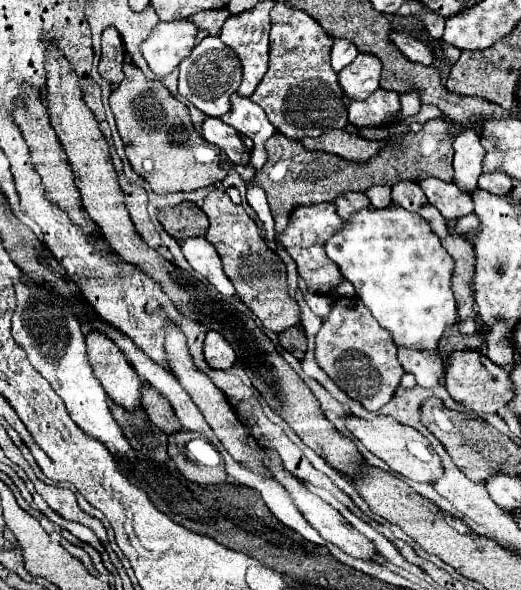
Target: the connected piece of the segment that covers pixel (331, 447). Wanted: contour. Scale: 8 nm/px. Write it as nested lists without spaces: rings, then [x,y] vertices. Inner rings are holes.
[[[48,42],[46,50],[46,104],[50,114],[50,124],[56,130],[70,166],[74,170],[74,184],[82,194],[82,206],[88,212],[88,216],[98,224],[98,228],[104,234],[104,240],[110,244],[112,252],[118,254],[124,262],[136,264],[136,268],[142,268],[142,272],[148,272],[152,280],[156,280],[162,290],[168,294],[170,302],[178,308],[178,312],[190,320],[196,320],[200,324],[206,324],[208,330],[220,332],[230,346],[234,348],[238,362],[248,378],[252,380],[252,386],[260,392],[260,396],[268,402],[268,406],[288,422],[288,426],[300,436],[300,440],[312,448],[318,456],[322,456],[334,470],[354,476],[354,470],[362,462],[362,456],[356,448],[356,444],[342,436],[336,426],[324,416],[320,402],[314,398],[310,388],[302,382],[302,378],[286,364],[286,360],[276,352],[276,346],[270,344],[270,338],[254,324],[254,320],[246,314],[240,314],[230,302],[218,298],[214,290],[202,288],[202,282],[194,276],[188,276],[186,270],[180,270],[176,264],[164,260],[156,250],[146,246],[144,240],[140,240],[140,234],[134,230],[134,224],[130,220],[130,214],[124,204],[124,192],[118,186],[116,170],[112,166],[112,156],[108,150],[106,136],[102,134],[96,116],[90,112],[86,102],[82,100],[82,88],[78,82],[78,74],[74,72],[72,64],[58,52],[56,44]]]

